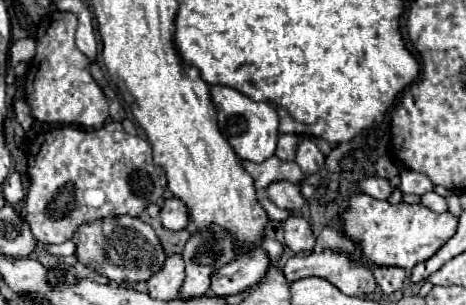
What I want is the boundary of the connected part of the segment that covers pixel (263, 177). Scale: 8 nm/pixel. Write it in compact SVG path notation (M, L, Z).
M271 156L261 164L253 164L249 160L241 160L239 164L251 174L257 190L265 190L271 182L279 180L293 180L293 182L303 180L303 172L297 168L295 162L283 162L277 156Z

